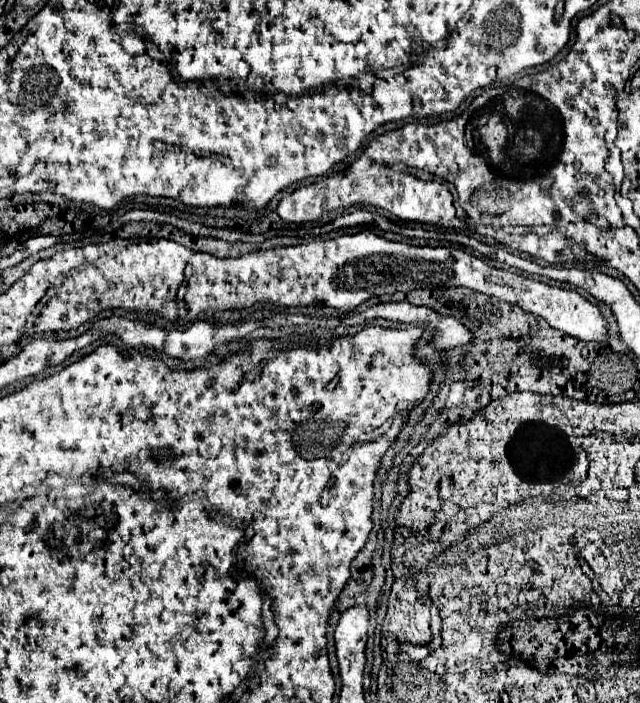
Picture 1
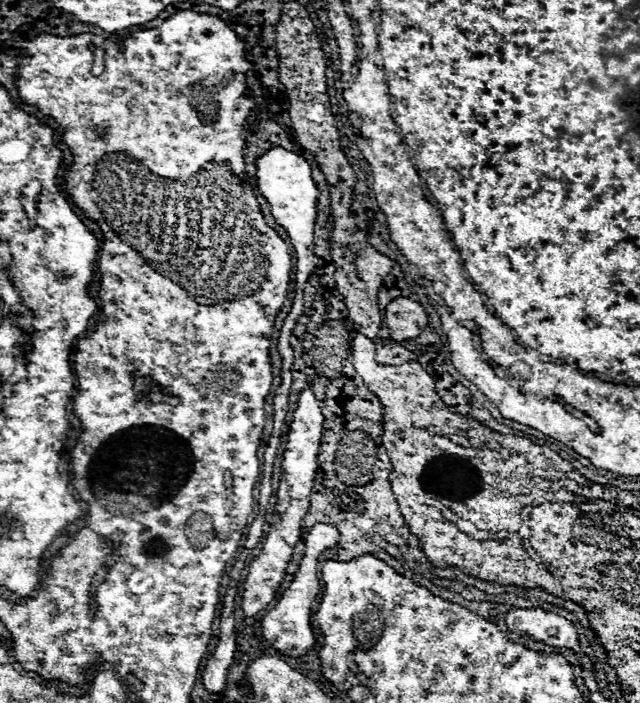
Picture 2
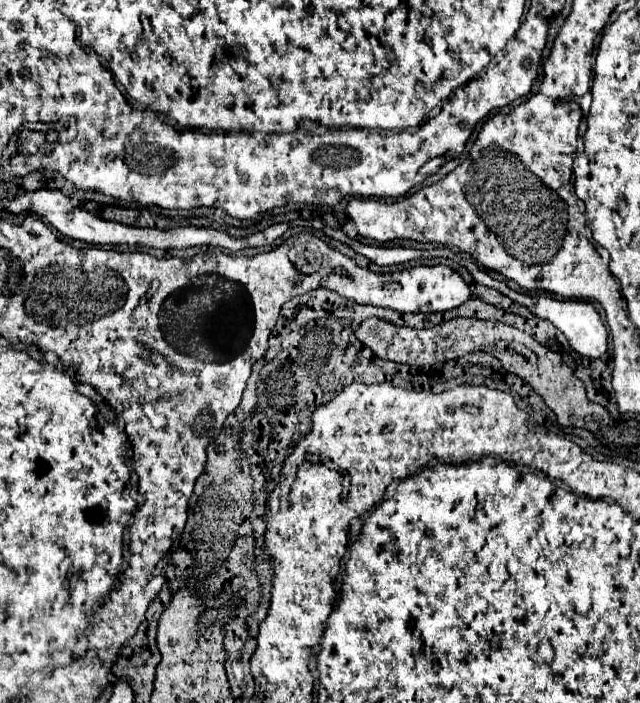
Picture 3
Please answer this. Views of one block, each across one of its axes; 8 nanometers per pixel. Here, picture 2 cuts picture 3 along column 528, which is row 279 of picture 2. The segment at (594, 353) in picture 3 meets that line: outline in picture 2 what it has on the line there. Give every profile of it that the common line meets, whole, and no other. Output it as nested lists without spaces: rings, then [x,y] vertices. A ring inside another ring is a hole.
[[[272,148],[268,150],[264,156],[260,156],[256,160],[256,180],[258,180],[258,190],[260,194],[268,200],[270,204],[270,210],[272,210],[272,216],[274,220],[286,228],[290,240],[292,240],[292,246],[296,250],[296,275],[295,275],[295,288],[296,294],[292,302],[291,309],[287,314],[280,330],[280,338],[278,338],[278,352],[282,356],[282,384],[280,388],[276,390],[276,396],[274,396],[274,414],[272,414],[272,420],[274,420],[274,430],[272,430],[272,436],[268,440],[268,446],[266,446],[266,452],[264,452],[264,462],[262,462],[262,482],[260,482],[260,498],[258,498],[258,508],[260,512],[256,514],[256,518],[252,520],[250,528],[248,528],[248,538],[246,538],[246,550],[252,550],[256,544],[258,544],[258,538],[262,536],[262,526],[264,526],[264,514],[266,514],[266,506],[268,506],[268,500],[272,496],[272,468],[274,468],[274,458],[276,458],[276,452],[278,452],[278,442],[280,442],[280,428],[284,424],[284,418],[286,418],[286,410],[288,410],[288,392],[290,392],[290,386],[292,386],[292,362],[294,362],[294,352],[292,352],[292,346],[290,346],[290,336],[292,336],[292,330],[299,319],[304,313],[304,300],[303,294],[306,283],[312,276],[312,270],[314,270],[314,262],[316,262],[316,254],[312,252],[314,248],[314,226],[316,226],[316,216],[318,216],[318,210],[316,210],[316,202],[318,202],[318,188],[312,180],[312,170],[310,170],[310,164],[294,154],[294,152],[288,152],[284,148]]]

